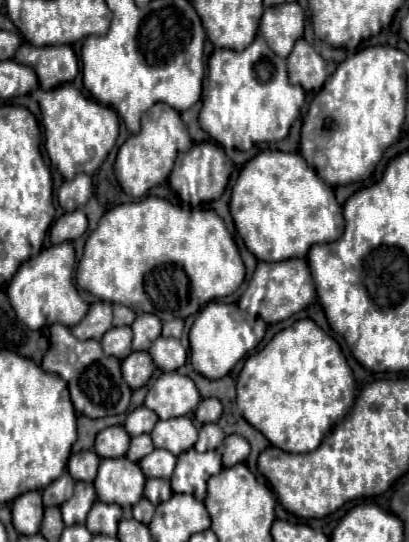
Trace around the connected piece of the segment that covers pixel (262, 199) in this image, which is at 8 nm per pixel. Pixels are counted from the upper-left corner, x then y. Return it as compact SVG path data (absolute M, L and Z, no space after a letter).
M262 150L252 160L244 164L240 176L232 188L230 212L236 224L238 234L244 238L248 250L266 262L288 260L290 256L306 256L312 244L334 242L344 232L344 216L342 206L334 198L334 188L318 178L314 168L296 154L296 152L280 152L280 150Z

